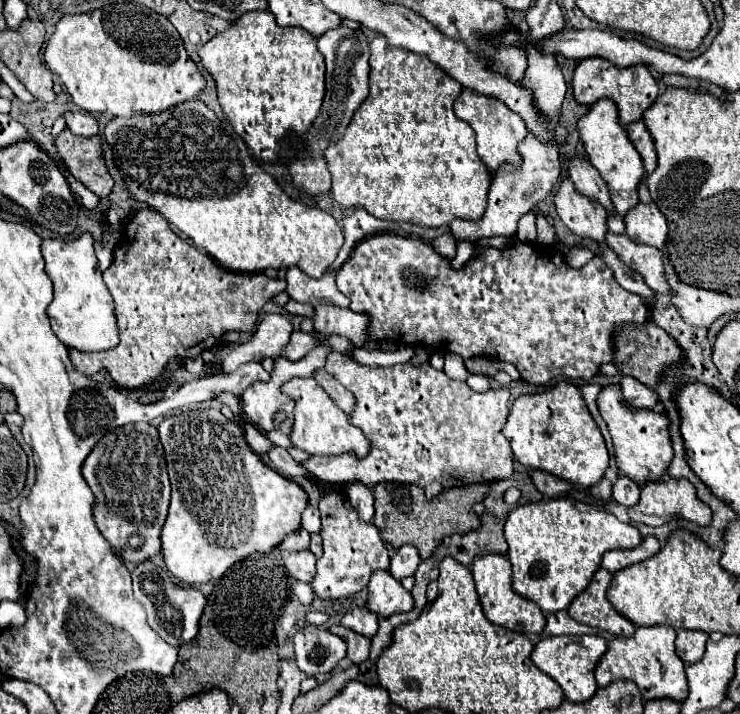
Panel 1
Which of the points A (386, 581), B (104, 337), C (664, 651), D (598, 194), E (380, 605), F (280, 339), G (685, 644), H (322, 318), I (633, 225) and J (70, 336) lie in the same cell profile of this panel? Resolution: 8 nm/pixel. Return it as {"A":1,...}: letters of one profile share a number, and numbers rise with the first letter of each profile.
{"A":1,"B":2,"C":3,"D":4,"E":1,"F":5,"G":6,"H":7,"I":8,"J":2}

